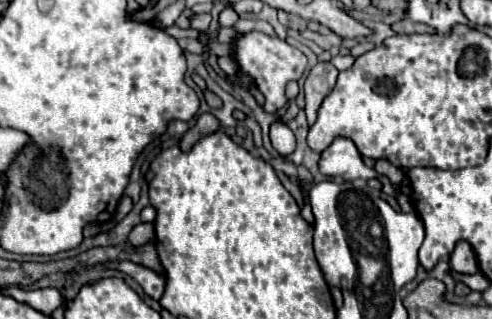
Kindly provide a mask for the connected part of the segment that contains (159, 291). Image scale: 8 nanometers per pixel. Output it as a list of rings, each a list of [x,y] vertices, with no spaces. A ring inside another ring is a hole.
[[[123,261],[123,263],[119,265],[119,269],[121,269],[123,273],[127,273],[127,275],[133,277],[133,279],[143,287],[143,291],[145,291],[149,297],[159,299],[159,297],[163,295],[163,289],[165,289],[165,277],[163,277],[163,273],[157,273],[157,271],[149,269],[149,267],[137,265],[137,263],[133,263],[133,261]]]

